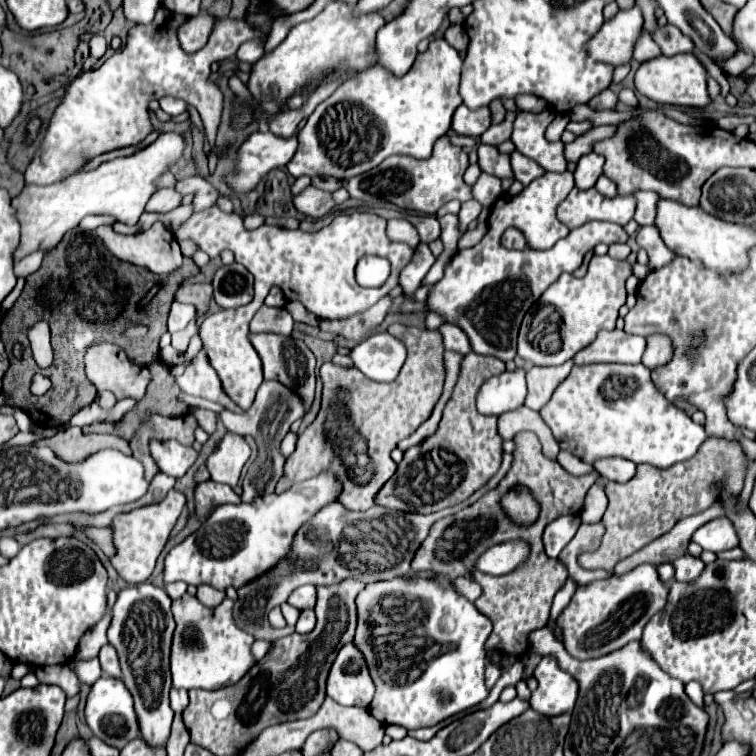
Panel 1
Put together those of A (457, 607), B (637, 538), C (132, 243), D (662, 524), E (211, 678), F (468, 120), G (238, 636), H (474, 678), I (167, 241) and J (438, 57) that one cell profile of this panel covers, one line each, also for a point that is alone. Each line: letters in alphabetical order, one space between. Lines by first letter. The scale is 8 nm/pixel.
A H
B D
C I
E G
F
J

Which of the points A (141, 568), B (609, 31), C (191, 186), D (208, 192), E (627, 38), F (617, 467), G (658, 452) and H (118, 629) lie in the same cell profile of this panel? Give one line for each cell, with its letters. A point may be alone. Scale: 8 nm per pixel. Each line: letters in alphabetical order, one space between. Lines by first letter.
A
B E
C D
F
G
H

